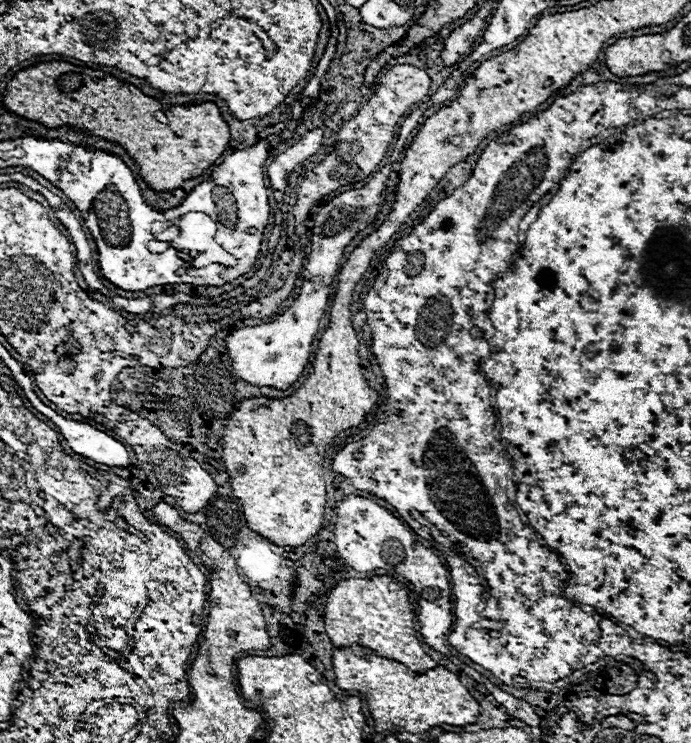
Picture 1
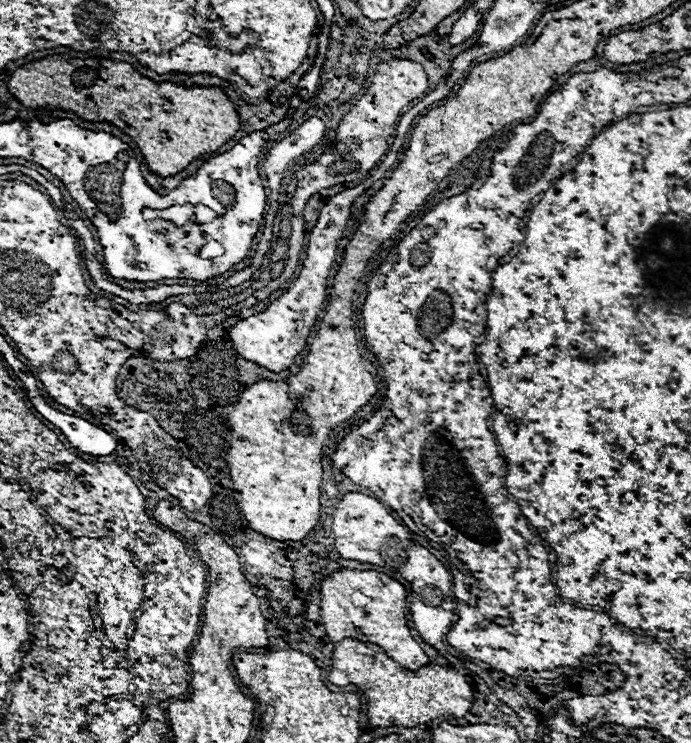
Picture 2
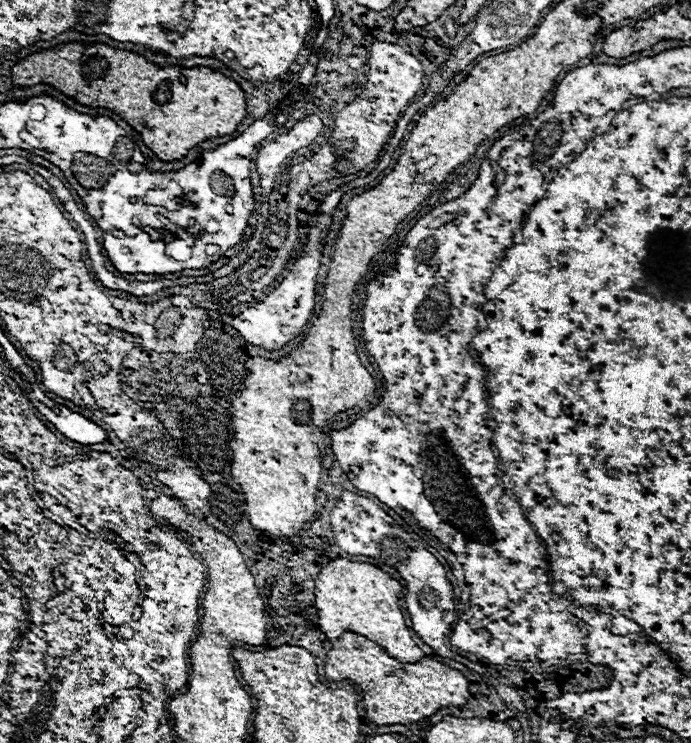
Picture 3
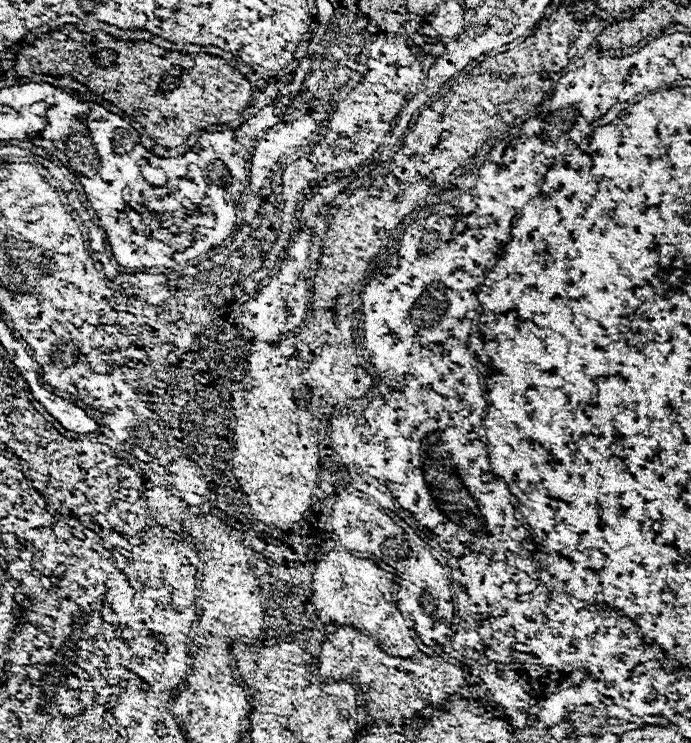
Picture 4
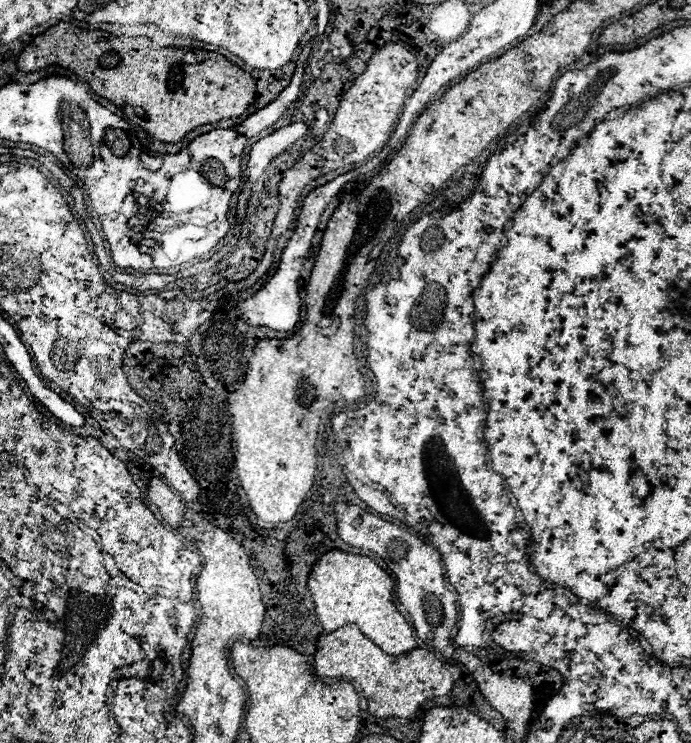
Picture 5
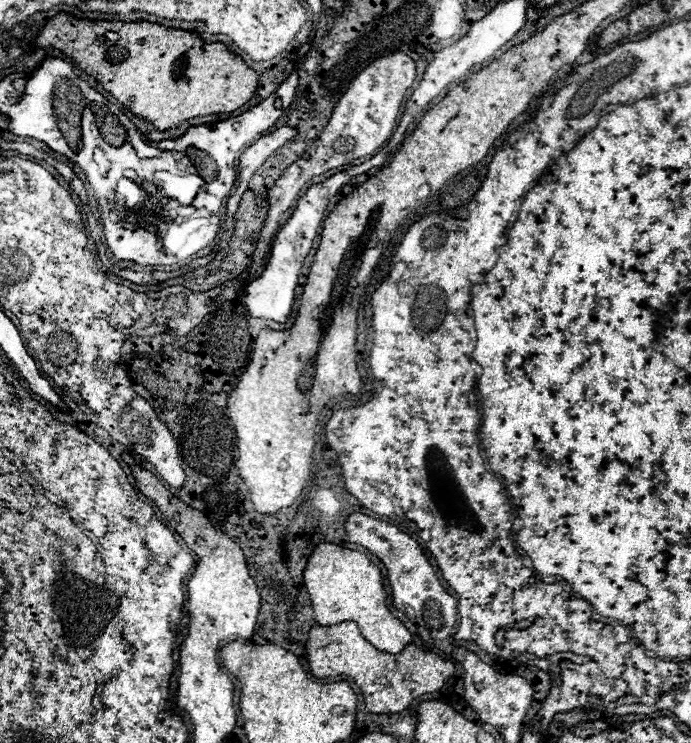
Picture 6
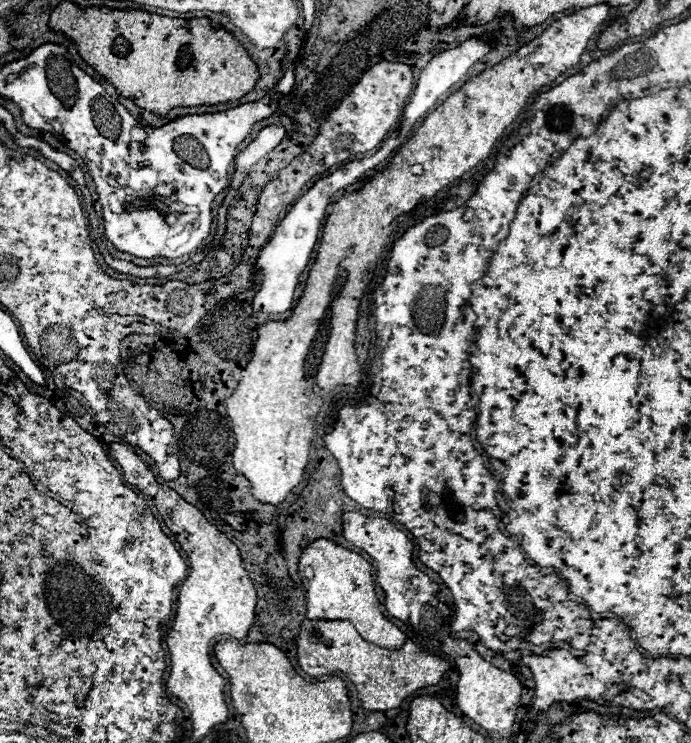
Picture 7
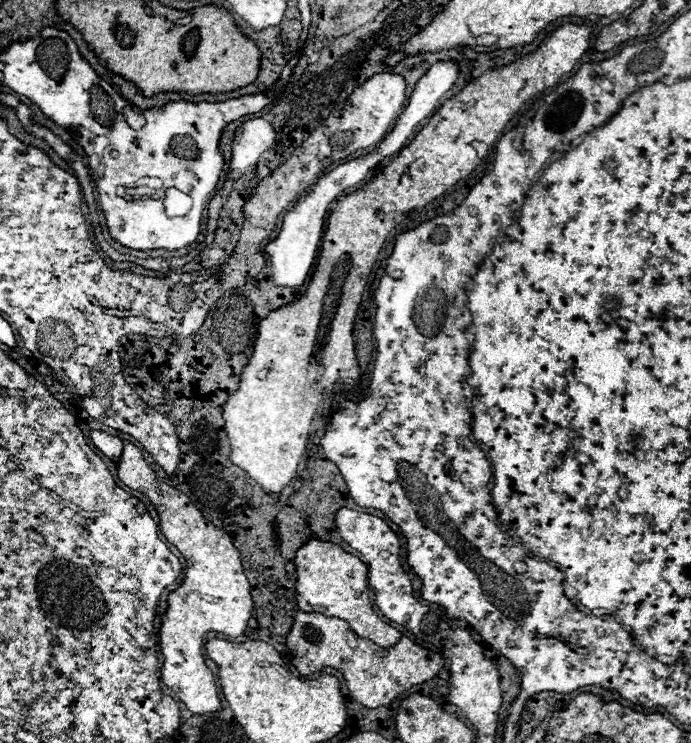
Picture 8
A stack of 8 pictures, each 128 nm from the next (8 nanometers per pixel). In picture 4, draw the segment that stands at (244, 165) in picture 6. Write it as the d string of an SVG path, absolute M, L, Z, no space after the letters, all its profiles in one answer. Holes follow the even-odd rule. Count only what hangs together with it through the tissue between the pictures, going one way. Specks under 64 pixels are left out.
M304 116L302 120L296 120L290 126L284 126L282 130L270 132L268 138L258 140L250 160L250 190L260 190L270 178L270 170L276 164L276 160L306 138L310 138L310 116Z

